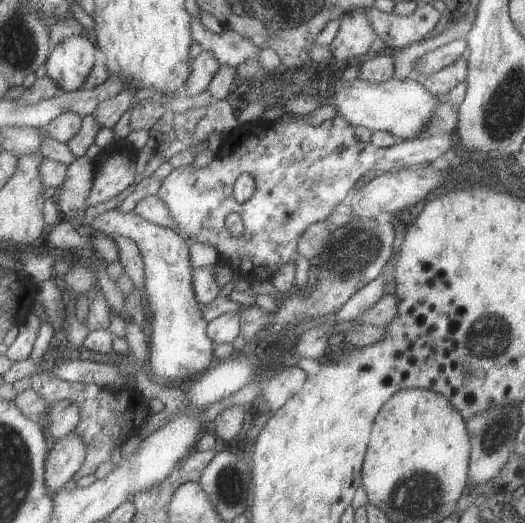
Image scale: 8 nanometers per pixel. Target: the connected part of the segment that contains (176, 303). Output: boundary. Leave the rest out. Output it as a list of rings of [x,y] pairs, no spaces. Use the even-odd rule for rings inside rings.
[[[117,208],[88,220],[92,221],[92,230],[102,230],[108,237],[119,233],[134,239],[142,251],[147,275],[146,292],[154,317],[152,331],[148,333],[150,351],[147,362],[151,376],[162,381],[169,378],[180,382],[194,379],[213,367],[218,362],[214,355],[217,345],[208,336],[209,323],[194,293],[190,241],[174,229],[142,219],[135,210],[122,213]]]

